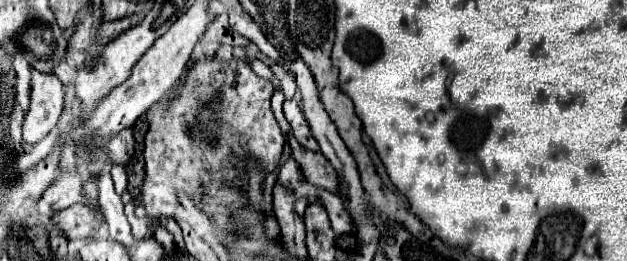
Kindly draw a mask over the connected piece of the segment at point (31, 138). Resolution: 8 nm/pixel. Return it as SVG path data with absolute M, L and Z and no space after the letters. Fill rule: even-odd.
M32 69L30 79L30 105L24 117L24 141L38 143L56 125L64 103L64 85L56 75Z

